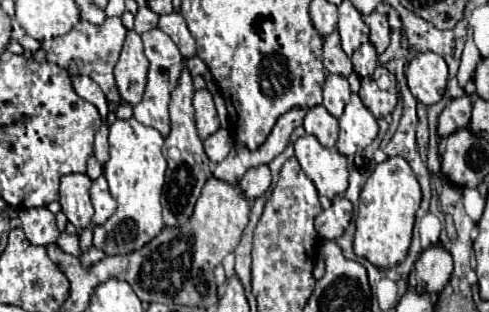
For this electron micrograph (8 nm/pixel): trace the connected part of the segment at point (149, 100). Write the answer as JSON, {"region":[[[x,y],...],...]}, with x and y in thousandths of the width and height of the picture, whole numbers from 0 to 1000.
{"region":[[[313,93],[313,99],[292,106],[288,119],[292,119],[292,151],[297,151],[297,183],[305,189],[305,260],[301,260],[301,285],[297,285],[288,330],[280,330],[272,343],[272,375],[284,394],[313,407],[333,439],[342,439],[346,413],[350,413],[346,407],[346,311],[350,311],[350,292],[362,279],[362,247],[370,247],[374,176],[362,157],[362,144],[350,131],[350,119],[337,112],[333,99]]]}

